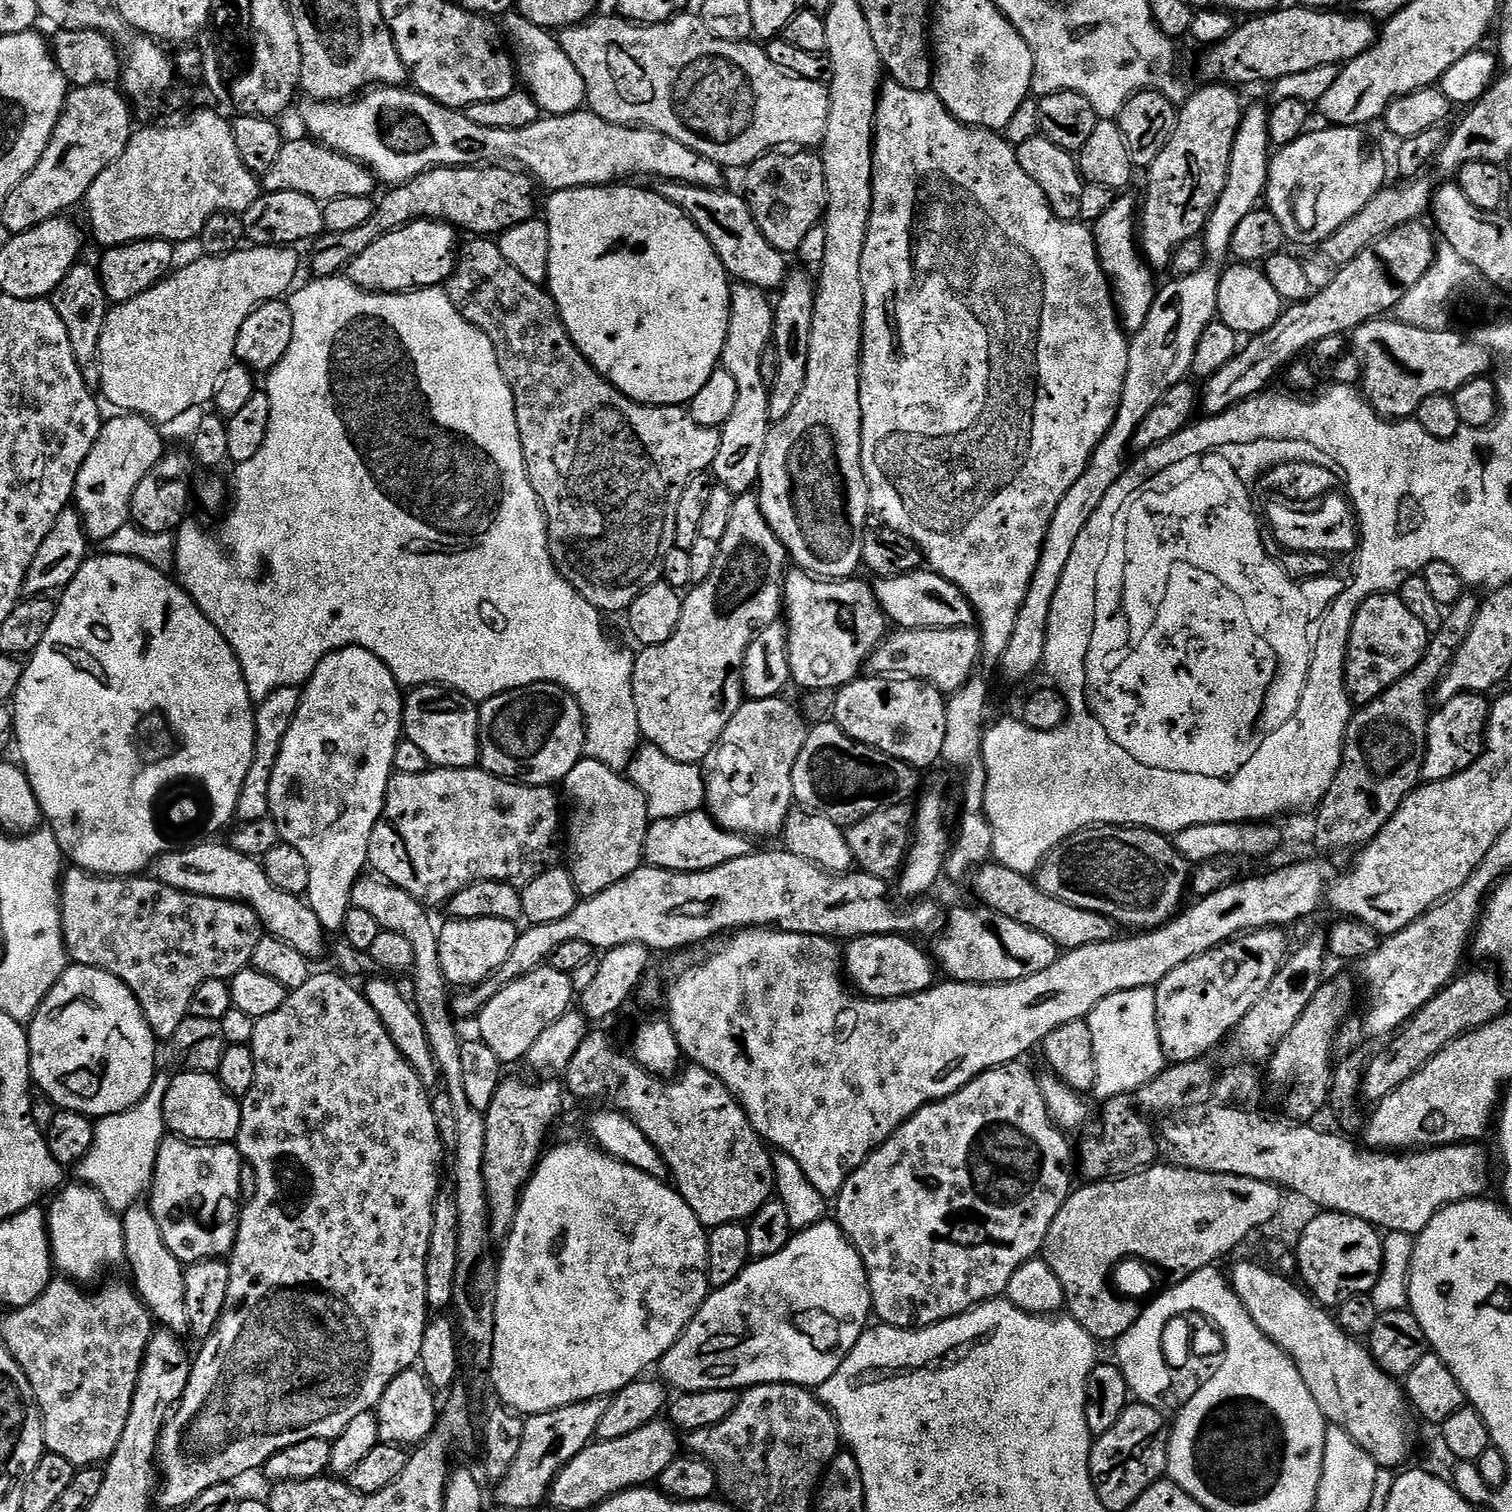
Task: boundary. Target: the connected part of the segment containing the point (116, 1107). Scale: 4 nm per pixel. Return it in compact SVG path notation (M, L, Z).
M85 964L68 967L50 994L46 994L26 1031L28 1055L32 1058L32 1083L39 1091L41 1088L60 1110L74 1110L93 1118L124 1112L144 1099L158 1074L158 1041L142 1014L142 1006L138 1006L132 991L106 970Z

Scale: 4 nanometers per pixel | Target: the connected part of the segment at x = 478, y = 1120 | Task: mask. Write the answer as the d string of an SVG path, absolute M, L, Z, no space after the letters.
M375 874L361 875L352 887L352 907L367 910L378 921L380 929L394 934L402 934L402 938L414 946L414 962L410 969L413 976L412 988L416 991L414 1003L416 1011L422 1018L422 1026L426 1030L426 1038L430 1038L430 1050L436 1059L436 1067L440 1069L442 1084L445 1084L446 1095L454 1102L454 1126L458 1129L458 1142L454 1149L456 1157L452 1160L452 1177L450 1183L456 1190L458 1202L458 1274L467 1278L480 1264L484 1251L490 1241L490 1225L488 1223L488 1195L486 1194L486 1178L482 1174L482 1166L486 1158L486 1122L484 1113L474 1110L466 1099L466 1089L462 1083L462 1035L456 1029L457 1017L452 1015L450 1007L450 985L446 974L442 974L442 961L438 959L437 925L432 925L429 909L406 890L394 886L389 880L381 880Z

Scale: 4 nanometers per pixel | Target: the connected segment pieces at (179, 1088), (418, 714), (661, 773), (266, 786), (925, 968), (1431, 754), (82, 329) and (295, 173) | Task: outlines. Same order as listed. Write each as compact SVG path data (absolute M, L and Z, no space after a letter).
M177 1071L168 1081L166 1098L162 1102L164 1127L173 1136L193 1142L232 1142L240 1129L241 1101L224 1089L219 1075L210 1072Z
M421 684L419 688L411 689L404 696L404 730L403 735L410 742L418 746L422 754L428 759L429 765L438 768L475 768L480 763L480 710L477 701L466 698L461 692L445 690L443 687L434 684Z
M647 742L641 743L640 749L634 754L626 775L646 798L648 814L652 820L669 820L682 818L686 814L694 814L705 807L703 771L695 764L678 762L670 758L670 754L662 754L658 746Z
M279 688L270 694L261 704L255 705L254 711L254 762L250 762L250 770L246 774L246 782L242 782L242 794L238 794L238 806L235 819L240 822L254 822L258 818L270 815L270 778L274 778L274 766L278 766L278 754L282 754L282 742L289 732L300 705L300 688Z
M893 934L891 936L859 936L856 940L847 941L842 952L842 968L846 973L849 985L861 997L869 1000L893 1000L903 996L913 996L919 992L925 992L927 988L933 987L932 968L934 972L934 960L915 944L915 939L904 934Z
M1464 692L1440 704L1431 713L1428 722L1428 749L1420 771L1421 781L1445 780L1459 772L1465 772L1484 752L1484 733L1488 731L1488 710L1490 704L1483 695Z
M78 262L68 271L66 278L58 282L52 291L50 302L54 310L58 310L58 318L66 322L66 334L70 334L70 342L74 350L74 358L82 370L82 378L86 386L93 390L100 386L100 339L104 323L110 311L110 301L102 290L99 271L85 262Z
M311 138L289 139L282 146L282 154L274 161L274 166L266 170L262 178L264 192L293 192L306 194L310 198L327 202L334 198L362 198L372 196L378 181L365 164L360 164L341 152L335 152Z

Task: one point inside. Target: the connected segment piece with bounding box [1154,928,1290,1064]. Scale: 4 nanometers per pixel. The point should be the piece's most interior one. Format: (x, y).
(1198, 1006)

